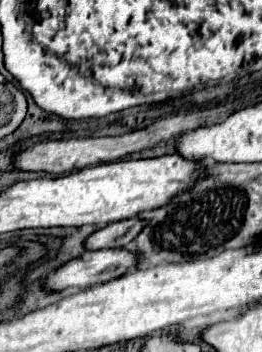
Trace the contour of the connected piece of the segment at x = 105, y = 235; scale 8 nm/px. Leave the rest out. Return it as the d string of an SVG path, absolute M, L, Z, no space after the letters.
M133 217L133 219L125 219L125 221L117 221L117 223L111 223L99 231L95 231L85 247L89 251L93 249L107 249L107 247L129 247L135 237L145 229L147 221L139 219L139 217Z

